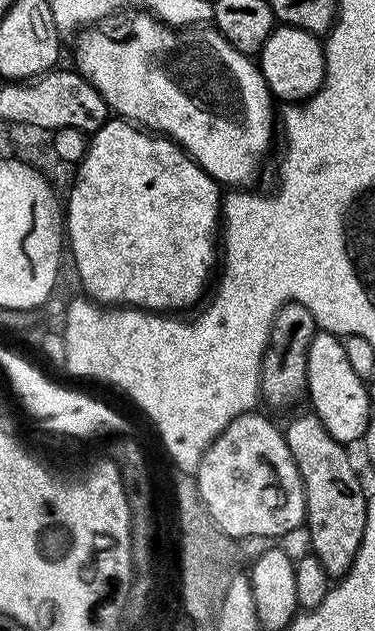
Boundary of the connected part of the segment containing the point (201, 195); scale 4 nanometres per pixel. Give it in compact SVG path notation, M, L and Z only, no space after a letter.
M110 118L98 132L92 134L89 149L76 169L73 187L69 189L67 199L67 248L73 251L73 264L77 267L77 276L85 287L84 295L88 299L102 306L144 308L165 314L177 310L173 308L189 308L201 295L206 295L205 283L209 275L211 280L219 264L219 221L222 219L223 192L217 181L212 180L188 154L182 152L180 144L174 144L160 134L150 134L124 118Z

